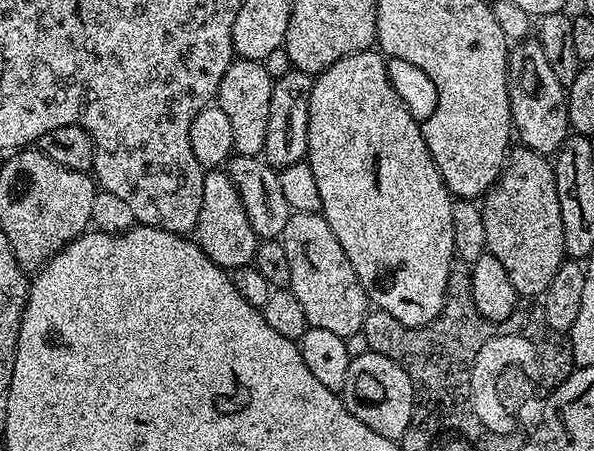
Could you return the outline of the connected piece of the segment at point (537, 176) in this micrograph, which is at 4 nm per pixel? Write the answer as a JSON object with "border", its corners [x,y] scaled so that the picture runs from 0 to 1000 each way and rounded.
{"border":[[[869,322],[857,333],[848,377],[815,426],[808,450],[811,499],[818,506],[820,563],[852,588],[852,608],[870,656],[914,656],[933,605],[953,579],[946,517],[946,455],[939,455],[936,373],[924,346]]]}

